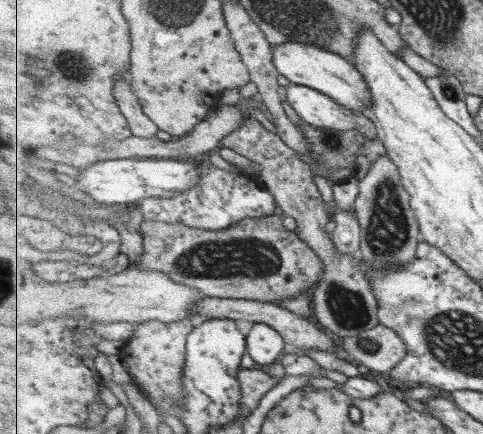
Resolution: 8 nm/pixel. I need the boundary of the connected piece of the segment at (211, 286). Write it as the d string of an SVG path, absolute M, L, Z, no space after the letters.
M284 214L246 218L221 230L193 228L182 222L144 220L141 225L144 255L138 266L169 274L170 279L199 289L204 297L238 298L280 303L313 288L323 274L321 257L295 231L284 228Z

